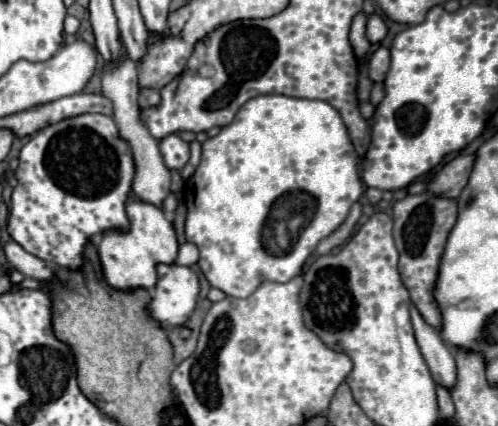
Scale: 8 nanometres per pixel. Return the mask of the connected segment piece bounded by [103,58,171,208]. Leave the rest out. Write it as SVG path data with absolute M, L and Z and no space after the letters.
M125 58L123 64L119 66L107 66L103 72L103 94L113 102L113 120L117 122L119 134L129 142L131 150L133 150L133 158L135 158L135 178L133 178L133 194L147 202L153 204L157 208L163 208L165 198L169 196L169 186L171 186L171 174L163 164L163 158L159 154L159 146L157 140L147 132L145 124L139 120L139 104L137 104L137 96L139 96L139 80L137 80L137 66Z

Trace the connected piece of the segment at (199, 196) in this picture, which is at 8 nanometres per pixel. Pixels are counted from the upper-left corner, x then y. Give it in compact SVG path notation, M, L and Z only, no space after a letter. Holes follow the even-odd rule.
M265 94L265 96L251 98L247 104L241 106L241 110L237 112L237 116L231 124L223 126L217 136L207 138L203 142L201 164L197 166L195 174L189 178L185 188L187 188L187 192L185 192L185 206L187 206L185 234L187 234L187 242L193 242L199 248L199 268L201 268L203 276L207 278L207 282L213 288L219 288L221 292L225 292L227 296L233 296L233 298L251 296L255 292L255 288L259 286L261 278L267 278L267 280L273 280L273 282L289 282L291 278L299 276L305 260L313 254L315 246L323 238L333 234L345 222L351 206L363 194L363 182L361 182L359 170L357 170L355 148L351 144L347 126L341 120L341 114L331 104L327 104L323 100L291 98L291 96L283 96L283 94ZM279 200L283 200L283 208L273 208Z

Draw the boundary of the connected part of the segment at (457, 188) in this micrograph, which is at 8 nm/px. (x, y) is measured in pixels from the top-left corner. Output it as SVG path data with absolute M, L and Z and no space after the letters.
M461 154L453 158L449 164L445 164L445 168L439 170L429 190L439 196L457 198L461 190L467 186L467 178L473 170L473 164L475 164L475 154Z

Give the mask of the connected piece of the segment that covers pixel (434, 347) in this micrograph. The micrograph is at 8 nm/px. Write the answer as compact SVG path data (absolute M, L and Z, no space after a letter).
M413 304L409 306L409 312L411 312L411 322L413 322L417 344L431 370L433 380L445 388L451 388L455 384L455 376L457 376L455 358L453 358L451 350L447 348L447 344L443 344L443 338L435 332L435 328L431 328L421 318L421 314L417 312L417 308Z

